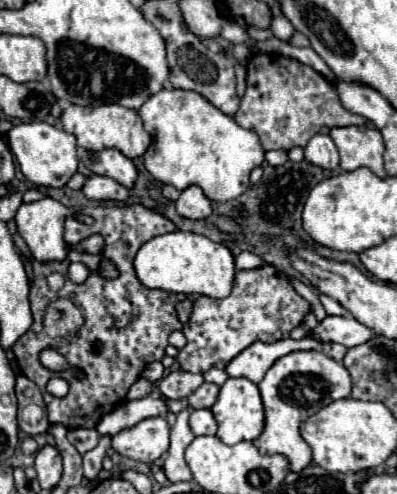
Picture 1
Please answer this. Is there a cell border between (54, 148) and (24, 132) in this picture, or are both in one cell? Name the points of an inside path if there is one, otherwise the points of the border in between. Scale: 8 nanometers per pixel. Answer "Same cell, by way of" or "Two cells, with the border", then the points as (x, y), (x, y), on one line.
Same cell, by way of (39, 145)

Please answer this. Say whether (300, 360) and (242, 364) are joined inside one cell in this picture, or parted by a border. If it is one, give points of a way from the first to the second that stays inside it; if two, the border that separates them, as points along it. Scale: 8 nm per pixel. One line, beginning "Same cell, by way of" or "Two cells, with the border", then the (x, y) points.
Two cells, with the border (258, 384), (265, 378), (267, 371), (277, 359), (295, 351), (322, 352)

